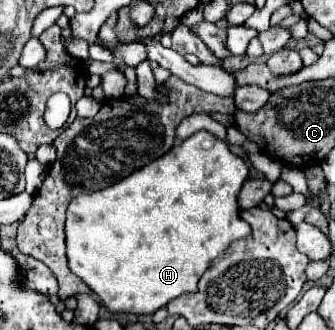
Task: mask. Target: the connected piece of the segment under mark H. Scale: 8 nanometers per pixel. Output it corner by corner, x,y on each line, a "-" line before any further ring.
208,130
192,134
132,176
126,176
104,190
76,196
70,202
66,218
70,270
80,276
100,298
100,304
112,312
154,314
180,294
196,292
198,280
212,260
224,254
232,242
252,234
248,222
240,218
238,204
240,190
248,176
248,164
238,154
232,154
224,140

